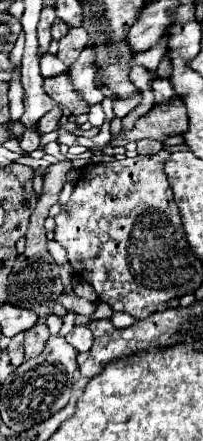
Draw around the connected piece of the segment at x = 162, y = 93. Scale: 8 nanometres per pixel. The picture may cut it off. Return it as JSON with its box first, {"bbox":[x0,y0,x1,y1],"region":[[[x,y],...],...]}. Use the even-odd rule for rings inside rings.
{"bbox":[152,73,174,103],"region":[[[152,73],[152,91],[154,91],[154,97],[156,97],[156,103],[162,103],[166,99],[172,99],[174,97],[174,89],[170,85],[170,81],[164,81],[160,79],[158,75]]]}

